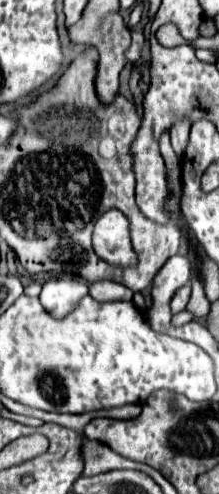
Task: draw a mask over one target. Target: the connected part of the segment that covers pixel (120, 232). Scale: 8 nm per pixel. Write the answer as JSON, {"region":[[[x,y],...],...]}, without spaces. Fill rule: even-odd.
{"region":[[[111,209],[99,219],[99,223],[95,223],[93,249],[109,265],[115,265],[115,267],[135,265],[135,251],[131,245],[129,219],[121,211]]]}

